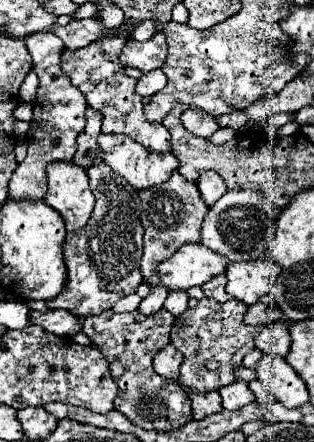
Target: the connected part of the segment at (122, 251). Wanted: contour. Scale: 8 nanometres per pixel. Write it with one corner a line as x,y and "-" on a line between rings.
104,162
88,168
86,172
90,178
90,190
96,196
96,206
86,228
66,236
64,260
68,268
68,282
64,292
48,302
50,308
64,308
78,318
98,316
100,312
110,310
116,300
136,292
136,288
144,282
138,266
144,238
138,192
122,180
122,176
116,176

